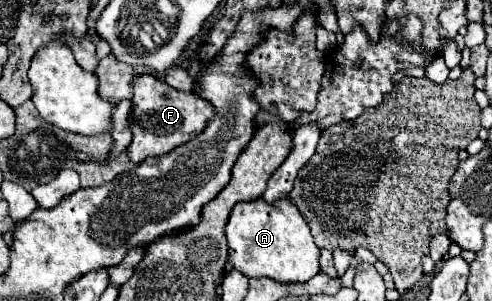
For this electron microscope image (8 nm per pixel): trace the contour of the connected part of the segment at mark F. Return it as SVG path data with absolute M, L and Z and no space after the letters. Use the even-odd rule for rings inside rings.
M138 75L134 79L134 97L132 97L132 143L128 145L128 159L132 161L144 161L146 157L158 157L164 153L170 153L174 147L180 147L208 125L214 117L214 107L198 97L194 91L180 93L178 89L172 89L162 79L154 75Z

